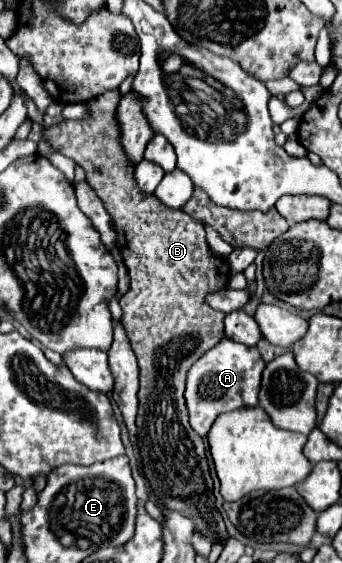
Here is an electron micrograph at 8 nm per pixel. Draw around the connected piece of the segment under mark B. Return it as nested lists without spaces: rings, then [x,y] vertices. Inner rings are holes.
[[[116,90],[92,98],[88,102],[92,118],[62,120],[58,126],[46,128],[44,138],[54,148],[58,148],[60,154],[72,158],[76,164],[84,168],[86,182],[94,188],[96,196],[104,202],[104,208],[112,216],[112,224],[118,234],[116,246],[124,258],[130,276],[130,290],[120,298],[122,326],[126,328],[128,340],[132,336],[132,350],[138,358],[138,368],[140,368],[136,442],[140,450],[140,466],[144,472],[144,480],[150,488],[150,496],[156,496],[156,502],[164,504],[164,508],[176,508],[176,512],[188,516],[196,524],[196,530],[202,536],[206,536],[212,544],[216,544],[216,540],[226,540],[228,532],[214,504],[212,478],[204,452],[204,440],[192,430],[188,422],[188,412],[184,404],[184,384],[190,366],[214,344],[218,344],[220,338],[224,336],[224,324],[222,324],[224,314],[212,310],[204,302],[204,296],[208,292],[226,288],[228,266],[226,260],[212,256],[204,238],[204,226],[200,222],[192,220],[186,212],[166,208],[152,194],[144,194],[144,198],[140,198],[140,190],[134,182],[134,168],[126,162],[126,156],[122,154],[122,148],[118,144],[118,128],[114,120],[114,110],[118,100],[120,96]]]

